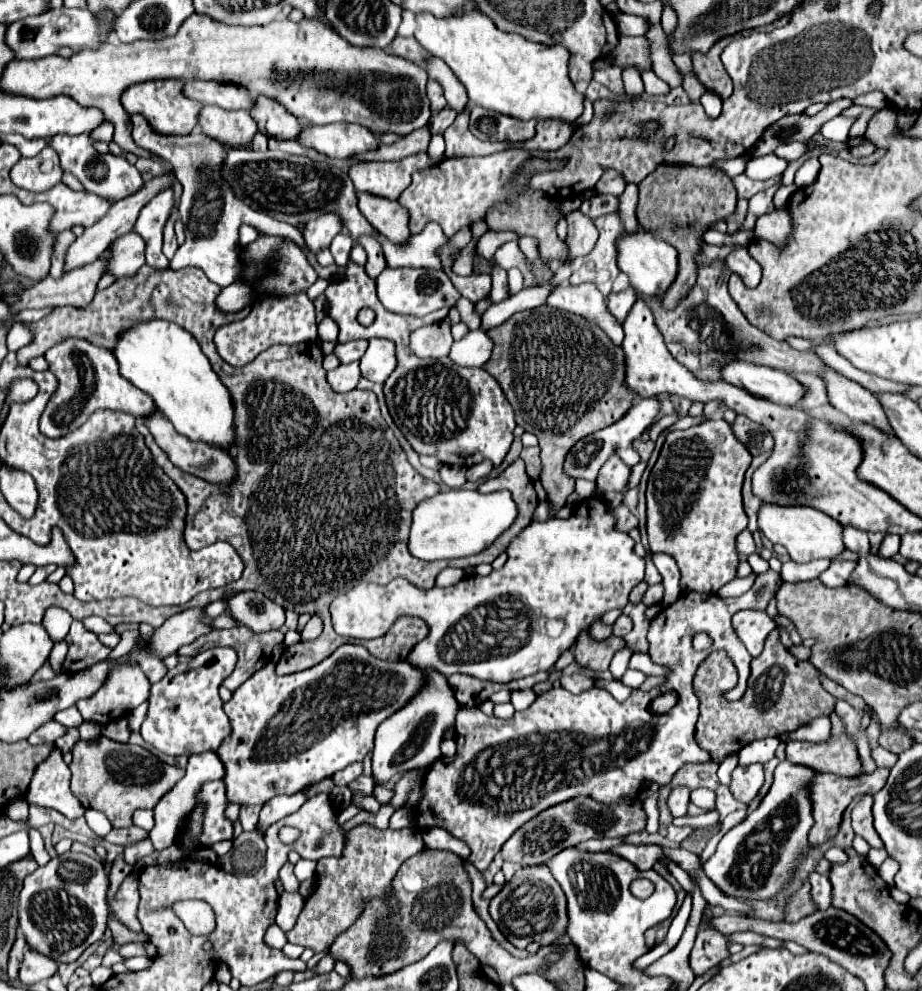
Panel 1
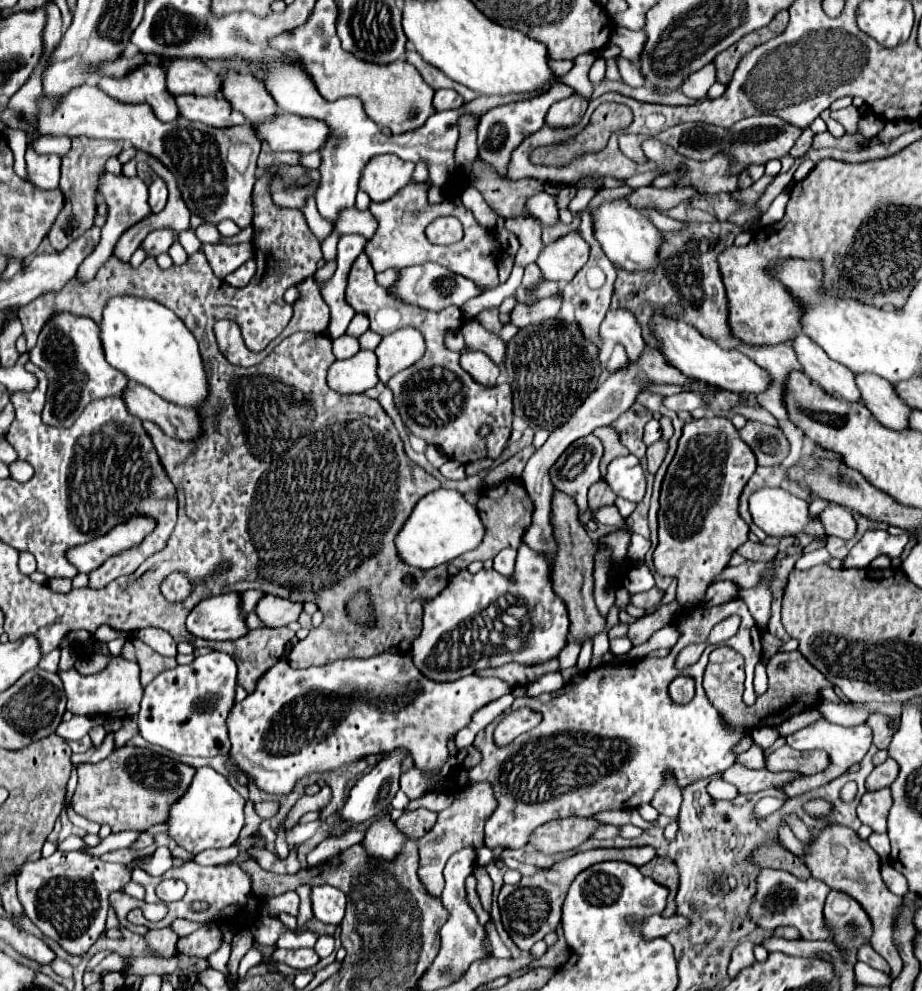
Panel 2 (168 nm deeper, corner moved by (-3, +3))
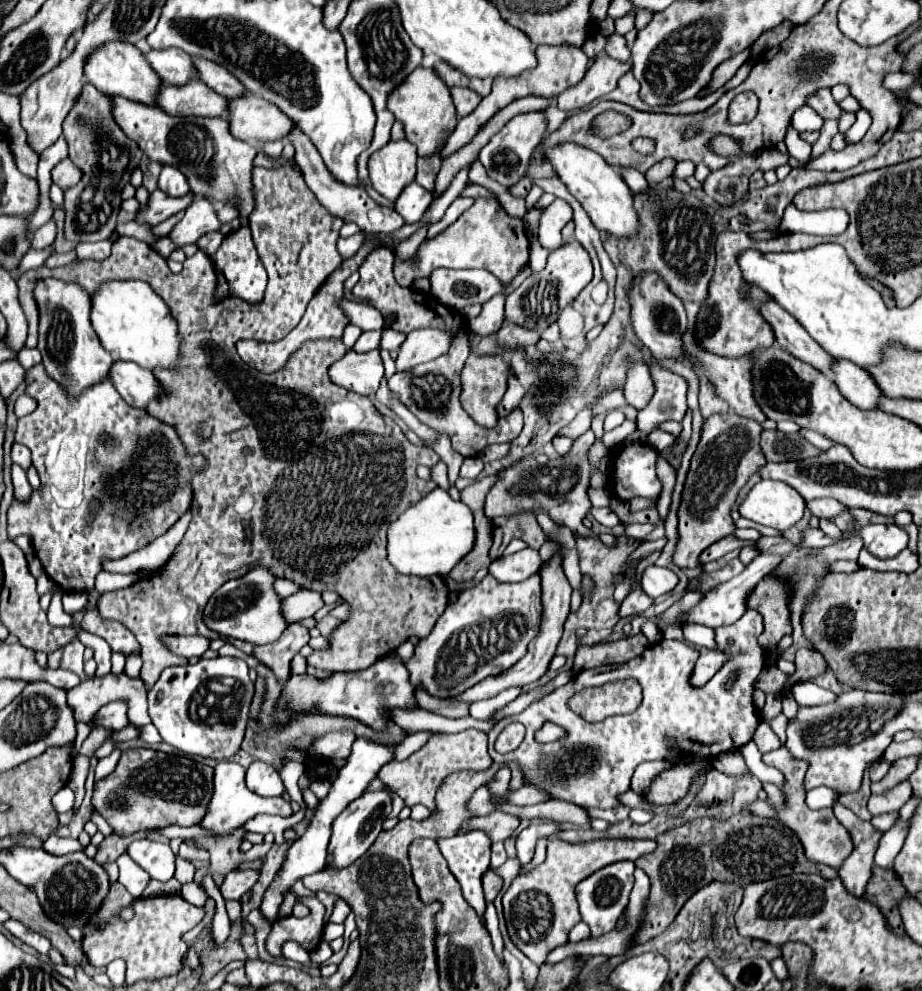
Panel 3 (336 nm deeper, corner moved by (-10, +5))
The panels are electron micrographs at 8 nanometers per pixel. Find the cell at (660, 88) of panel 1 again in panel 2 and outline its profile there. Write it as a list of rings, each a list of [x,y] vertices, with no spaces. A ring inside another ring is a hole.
[[[619,56],[619,72],[623,76],[623,82],[629,86],[643,86],[645,84],[645,76],[641,76],[643,72],[639,70],[637,64],[629,64],[629,60]]]

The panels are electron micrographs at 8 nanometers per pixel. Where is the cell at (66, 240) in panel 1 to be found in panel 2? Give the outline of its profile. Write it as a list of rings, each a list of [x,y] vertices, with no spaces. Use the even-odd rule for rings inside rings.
[[[77,138],[73,140],[71,152],[63,158],[61,166],[61,184],[59,188],[65,192],[65,208],[57,216],[51,232],[49,242],[55,250],[63,250],[71,240],[81,236],[85,230],[93,226],[95,218],[95,192],[97,192],[97,174],[101,174],[101,168],[105,166],[105,160],[109,156],[119,156],[123,150],[123,142],[119,140],[93,140],[93,138]]]

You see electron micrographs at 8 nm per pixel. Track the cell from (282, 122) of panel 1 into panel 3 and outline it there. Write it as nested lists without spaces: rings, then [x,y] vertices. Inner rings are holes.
[[[192,58],[192,64],[198,72],[198,80],[202,80],[208,88],[218,92],[220,96],[232,100],[232,98],[246,94],[246,90],[240,86],[240,82],[236,82],[236,78],[232,78],[228,74],[228,70],[222,70],[222,66],[212,64],[212,60]]]

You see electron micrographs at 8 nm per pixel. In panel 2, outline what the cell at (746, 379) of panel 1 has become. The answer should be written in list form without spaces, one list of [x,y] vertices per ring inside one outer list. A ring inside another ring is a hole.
[[[655,316],[653,332],[655,332],[657,340],[661,342],[661,352],[665,354],[665,358],[689,378],[697,378],[701,382],[719,386],[729,392],[745,392],[751,396],[765,392],[773,382],[769,372],[765,368],[761,368],[759,364],[755,364],[751,358],[747,358],[745,354],[741,354],[735,348],[733,350],[719,348],[713,340],[703,338],[693,326],[689,326],[685,322],[665,320],[663,316]]]

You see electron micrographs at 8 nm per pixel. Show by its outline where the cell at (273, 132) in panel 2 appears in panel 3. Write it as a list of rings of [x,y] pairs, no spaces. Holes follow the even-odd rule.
[[[242,94],[228,100],[228,124],[230,132],[244,142],[278,140],[294,128],[288,116],[284,116],[272,102],[254,94]]]

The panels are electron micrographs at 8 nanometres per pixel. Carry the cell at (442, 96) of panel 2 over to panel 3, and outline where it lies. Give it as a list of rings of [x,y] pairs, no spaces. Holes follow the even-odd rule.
[[[452,88],[452,98],[454,98],[456,112],[460,118],[468,116],[472,110],[476,110],[476,106],[482,100],[482,96],[470,88]]]

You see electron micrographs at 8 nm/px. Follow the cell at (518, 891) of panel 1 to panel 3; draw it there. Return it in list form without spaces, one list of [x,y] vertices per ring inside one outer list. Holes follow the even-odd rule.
[[[550,838],[546,860],[528,874],[518,876],[504,894],[504,918],[512,942],[534,964],[542,966],[554,948],[568,944],[568,932],[580,922],[578,902],[574,896],[576,884],[608,864],[618,860],[638,860],[640,856],[650,854],[654,848],[654,840],[598,838],[572,844],[560,838]]]

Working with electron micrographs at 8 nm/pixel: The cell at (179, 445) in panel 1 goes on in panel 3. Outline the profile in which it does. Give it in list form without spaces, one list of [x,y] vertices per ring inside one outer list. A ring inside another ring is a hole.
[[[114,360],[110,368],[110,380],[120,396],[134,408],[146,408],[146,404],[160,394],[160,386],[148,368],[134,362]]]

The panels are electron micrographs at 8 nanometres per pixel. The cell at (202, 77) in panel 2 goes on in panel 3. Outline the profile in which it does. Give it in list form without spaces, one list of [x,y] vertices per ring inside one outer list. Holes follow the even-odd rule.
[[[142,42],[140,50],[144,52],[148,64],[160,76],[162,82],[168,82],[170,86],[180,86],[180,82],[188,82],[188,78],[196,78],[196,70],[192,70],[192,60],[182,50],[176,48],[148,50],[146,42]]]

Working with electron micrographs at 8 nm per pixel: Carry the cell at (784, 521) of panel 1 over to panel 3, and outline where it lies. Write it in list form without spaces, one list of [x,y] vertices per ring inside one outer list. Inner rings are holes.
[[[760,480],[738,506],[742,518],[776,530],[792,528],[804,514],[804,498],[792,486]]]

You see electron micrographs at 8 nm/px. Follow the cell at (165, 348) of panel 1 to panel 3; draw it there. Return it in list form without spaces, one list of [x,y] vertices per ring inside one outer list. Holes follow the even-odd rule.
[[[108,280],[108,282],[102,282],[92,294],[90,318],[92,318],[90,320],[92,328],[96,330],[96,336],[100,338],[102,346],[110,354],[114,354],[114,358],[136,362],[148,370],[152,370],[156,366],[176,366],[176,362],[180,360],[180,350],[178,350],[180,334],[178,334],[176,320],[172,318],[164,300],[158,298],[158,294],[142,280]]]

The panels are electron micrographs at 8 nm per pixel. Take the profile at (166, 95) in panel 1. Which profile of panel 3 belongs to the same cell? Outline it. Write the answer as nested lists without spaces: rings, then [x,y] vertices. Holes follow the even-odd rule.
[[[108,42],[96,48],[84,64],[84,74],[90,84],[94,84],[104,94],[116,94],[128,100],[136,100],[142,104],[152,104],[152,94],[156,94],[156,86],[160,86],[160,78],[156,72],[144,62],[144,54],[134,44],[128,42]]]

